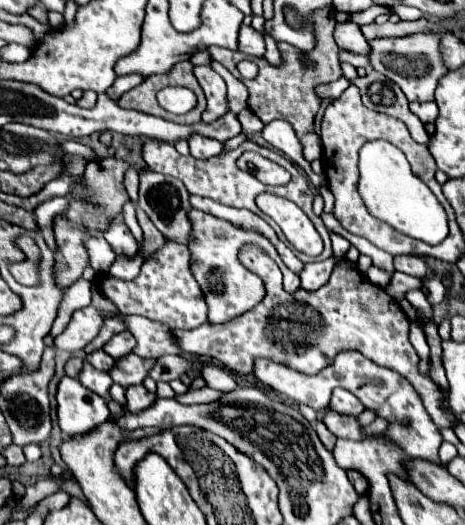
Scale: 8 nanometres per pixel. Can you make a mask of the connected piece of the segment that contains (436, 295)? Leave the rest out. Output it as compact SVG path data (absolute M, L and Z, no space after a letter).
M429 274L429 278L423 280L423 288L427 288L427 292L431 294L431 304L443 302L443 298L445 298L445 294L447 294L441 278L435 276L435 274Z

